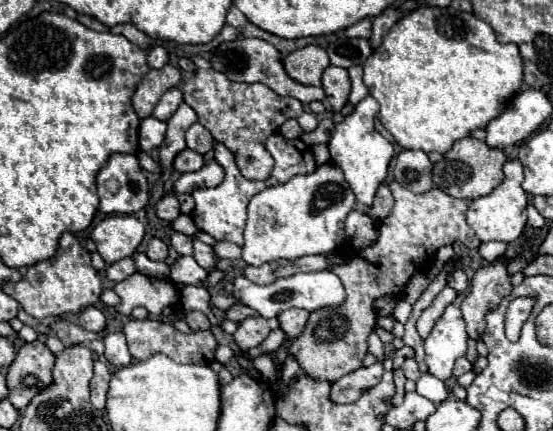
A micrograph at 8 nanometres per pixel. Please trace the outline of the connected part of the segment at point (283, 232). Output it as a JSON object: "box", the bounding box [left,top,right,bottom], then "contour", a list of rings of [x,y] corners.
{"box":[243,162,355,266],"contour":[[[333,162],[317,166],[311,174],[293,176],[285,184],[265,188],[249,202],[243,260],[251,266],[261,266],[279,258],[295,260],[307,254],[329,254],[337,250],[345,242],[343,224],[355,202],[351,186]]]}

